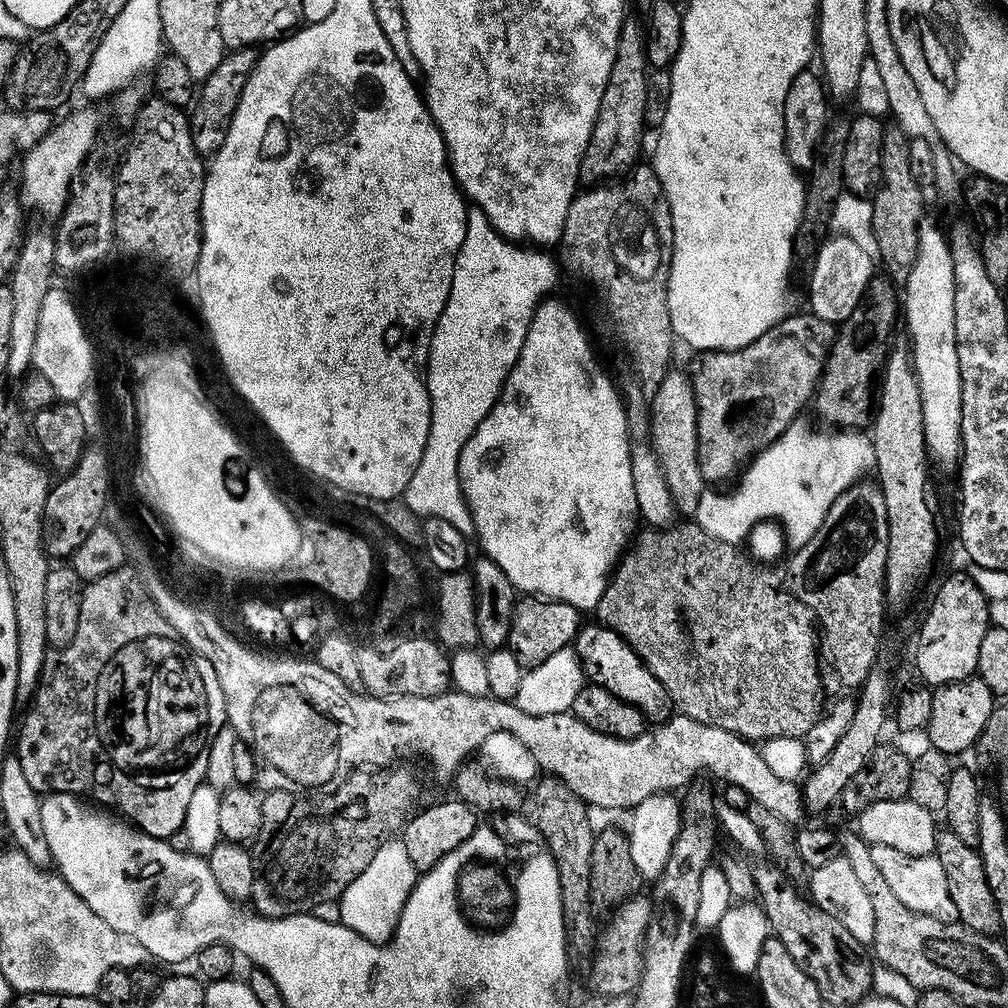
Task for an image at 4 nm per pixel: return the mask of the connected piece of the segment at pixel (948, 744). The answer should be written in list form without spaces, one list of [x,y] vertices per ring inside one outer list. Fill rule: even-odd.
[[[977,675],[969,676],[967,680],[933,687],[930,722],[926,729],[927,743],[948,757],[956,758],[959,752],[966,751],[971,744],[975,745],[979,741],[997,703],[997,697],[990,690],[990,686],[986,686],[986,682],[982,682]]]

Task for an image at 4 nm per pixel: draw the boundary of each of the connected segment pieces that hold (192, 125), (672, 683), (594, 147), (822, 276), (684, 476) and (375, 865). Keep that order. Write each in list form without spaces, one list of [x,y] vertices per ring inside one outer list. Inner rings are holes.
[[[255,47],[225,51],[222,62],[218,62],[217,68],[199,85],[190,108],[188,129],[190,138],[194,142],[194,150],[198,150],[202,158],[215,156],[222,142],[226,142],[226,134],[230,130],[236,103],[238,98],[242,98],[242,90],[254,70],[257,59],[258,52]]]
[[[695,522],[684,523],[688,524],[677,523],[675,526],[662,528],[645,527],[643,529],[645,532],[641,531],[629,543],[611,573],[602,598],[595,606],[595,615],[600,615],[597,616],[599,623],[617,632],[636,651],[638,658],[642,658],[642,662],[650,670],[650,674],[654,674],[654,678],[658,678],[658,682],[662,682],[662,686],[666,686],[673,705],[683,715],[694,718],[703,724],[714,724],[718,728],[724,728],[728,732],[733,732],[753,742],[764,742],[777,736],[803,738],[810,730],[810,726],[814,726],[820,721],[822,715],[820,703],[824,700],[824,688],[820,685],[820,656],[816,653],[816,644],[818,648],[816,615],[810,610],[810,606],[806,606],[806,602],[802,602],[798,597],[792,595],[782,580],[782,585],[780,585],[779,578],[768,569],[771,567],[757,566],[753,563],[743,547],[714,538],[709,532],[703,532],[699,524]],[[683,612],[685,618],[688,619],[688,632],[692,635],[692,648],[696,651],[696,656],[692,656],[691,650],[688,649],[688,636],[684,633],[684,620],[680,617]]]
[[[625,18],[620,27],[614,66],[610,66],[610,78],[606,78],[606,90],[602,90],[602,102],[598,106],[598,118],[594,118],[594,130],[580,163],[580,179],[585,185],[595,186],[615,181],[637,167],[640,147],[644,144],[644,111],[646,110],[646,86],[650,65],[644,52],[645,25],[632,18]]]
[[[832,234],[820,245],[811,264],[812,277],[808,280],[807,307],[818,318],[826,318],[826,322],[839,326],[846,318],[850,318],[850,314],[854,314],[874,275],[874,261],[849,236]]]
[[[670,370],[662,378],[662,382],[656,387],[656,391],[651,393],[650,423],[652,426],[652,445],[656,451],[662,474],[666,478],[666,486],[670,486],[670,494],[676,503],[677,513],[684,515],[685,512],[688,515],[685,517],[695,517],[698,502],[706,491],[706,481],[698,466],[698,406],[694,402],[694,390],[687,371]]]
[[[393,838],[378,848],[373,861],[346,888],[340,897],[340,919],[346,927],[354,930],[359,936],[376,944],[383,944],[392,939],[392,934],[400,921],[402,910],[413,890],[418,873],[416,867],[407,857],[403,839]]]

